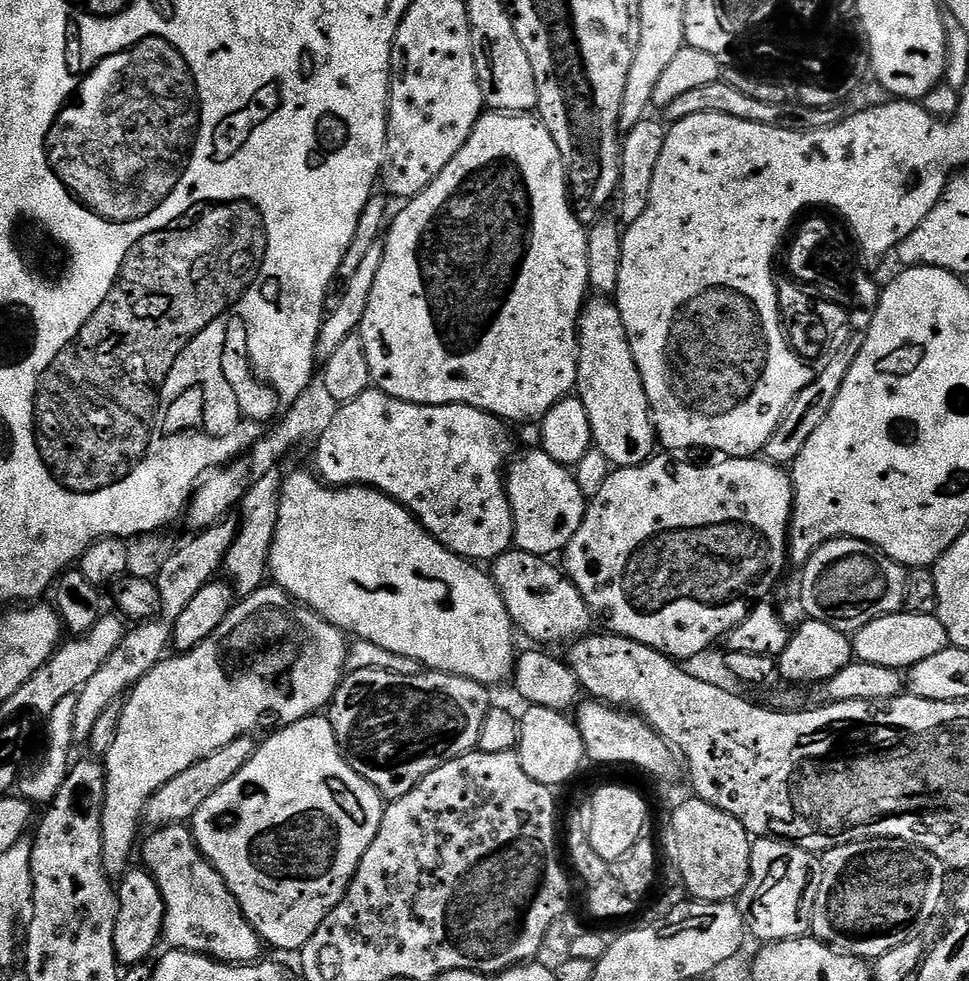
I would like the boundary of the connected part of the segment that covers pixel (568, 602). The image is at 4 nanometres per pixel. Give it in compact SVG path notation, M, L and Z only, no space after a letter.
M509 550L498 557L491 565L490 575L496 584L496 589L502 594L502 602L506 602L506 610L510 614L513 625L520 628L532 640L537 640L537 645L560 644L563 640L575 642L582 636L587 636L593 631L594 617L592 611L586 606L582 594L572 585L571 580L559 567L556 568L543 556L535 556L529 552Z

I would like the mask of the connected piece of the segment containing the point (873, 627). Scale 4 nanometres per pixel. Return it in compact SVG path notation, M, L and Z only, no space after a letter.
M903 610L891 616L880 616L874 622L862 626L851 637L851 642L855 659L859 663L897 670L910 669L922 662L922 658L930 658L949 647L946 626L942 626L939 616L923 616Z

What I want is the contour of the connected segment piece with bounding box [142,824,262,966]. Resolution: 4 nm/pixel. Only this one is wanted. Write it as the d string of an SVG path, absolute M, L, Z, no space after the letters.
M168 824L165 828L157 828L152 837L144 844L143 867L158 882L158 890L164 899L164 934L163 943L177 952L197 952L200 956L208 956L222 964L255 964L261 959L262 941L260 935L250 926L246 914L238 906L234 894L226 886L222 874L214 870L214 866L202 854L192 837L191 827L184 824Z

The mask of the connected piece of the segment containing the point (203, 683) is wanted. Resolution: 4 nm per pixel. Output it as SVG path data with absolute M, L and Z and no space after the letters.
M265 586L259 588L254 594L243 597L228 613L222 626L218 626L218 630L214 630L214 634L210 634L210 638L206 638L188 652L169 655L161 660L158 666L154 666L154 670L150 670L150 674L146 674L146 678L139 680L136 687L127 693L126 699L123 701L114 746L108 748L102 760L106 778L106 798L102 806L102 858L104 859L104 869L107 870L109 877L119 878L129 871L128 859L131 858L132 851L136 848L136 839L140 836L140 824L142 828L146 806L153 794L162 790L162 786L166 786L166 782L170 782L170 778L178 778L178 774L182 774L182 770L194 766L194 762L198 762L218 750L230 746L230 742L234 742L239 736L255 733L255 728L259 724L266 723L267 720L272 723L272 726L283 726L327 709L331 705L334 694L340 689L341 680L346 675L349 647L350 644L345 633L335 628L330 622L323 620L317 612L312 612L303 604L296 603L281 588Z

